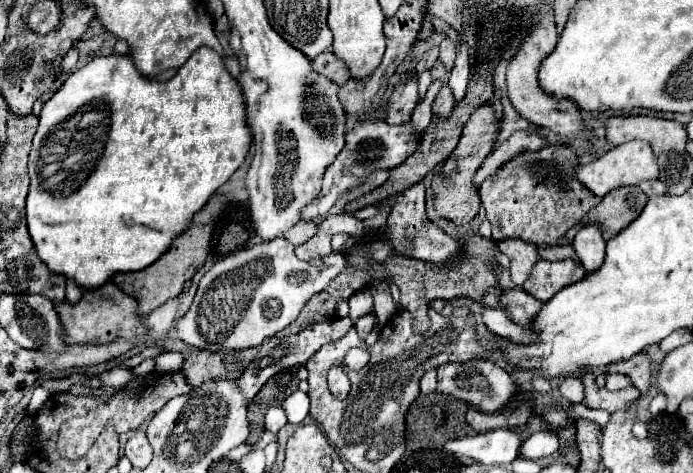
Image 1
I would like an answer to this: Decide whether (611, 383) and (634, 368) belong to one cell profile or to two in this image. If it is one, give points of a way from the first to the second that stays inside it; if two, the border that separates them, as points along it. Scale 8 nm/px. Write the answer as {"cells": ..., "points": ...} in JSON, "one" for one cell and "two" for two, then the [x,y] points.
{"cells":"two","points":[[607,372],[619,372],[625,374],[626,376],[628,376],[628,378],[630,378],[631,381],[635,383]]}

